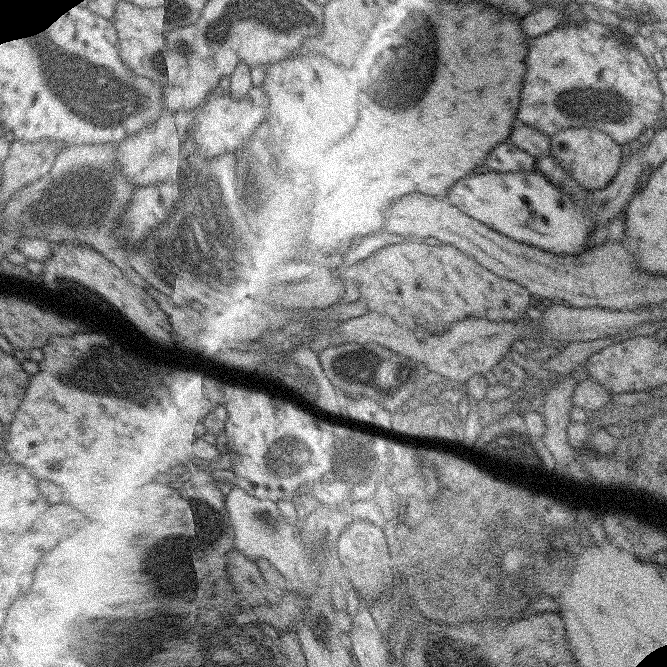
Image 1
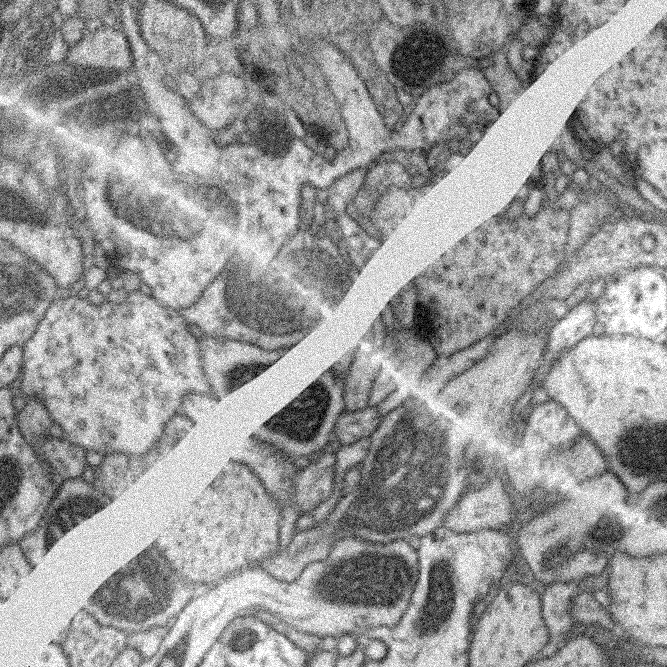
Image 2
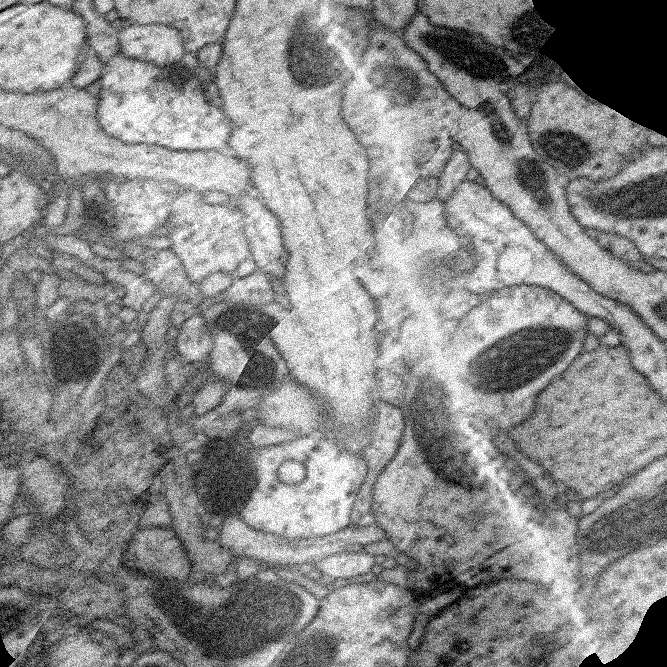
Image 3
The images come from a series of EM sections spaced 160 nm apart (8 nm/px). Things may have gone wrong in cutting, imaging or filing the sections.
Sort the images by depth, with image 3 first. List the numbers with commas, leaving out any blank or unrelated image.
3, 1, 2

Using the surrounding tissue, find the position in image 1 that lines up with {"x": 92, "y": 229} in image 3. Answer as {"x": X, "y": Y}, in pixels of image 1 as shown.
{"x": 546, "y": 348}

